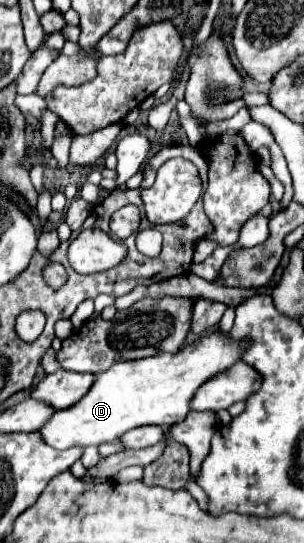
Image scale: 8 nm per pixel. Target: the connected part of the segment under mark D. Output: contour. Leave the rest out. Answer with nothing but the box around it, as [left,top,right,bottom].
[37,333,245,449]

